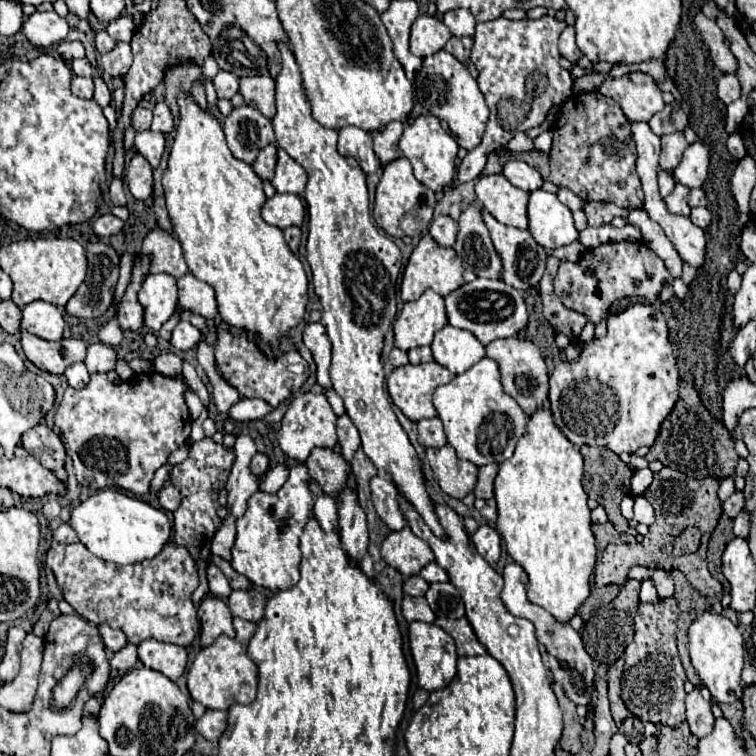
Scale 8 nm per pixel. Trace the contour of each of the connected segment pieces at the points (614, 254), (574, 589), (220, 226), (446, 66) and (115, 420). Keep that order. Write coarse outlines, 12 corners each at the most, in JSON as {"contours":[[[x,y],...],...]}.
{"contours":[[[644,242],[560,264],[554,290],[598,324],[612,302],[662,304],[674,278]],[[540,408],[494,480],[528,600],[568,624],[596,544],[582,456]],[[190,92],[162,186],[224,322],[276,346],[304,266]],[[424,58],[414,98],[474,150],[488,122],[464,64]],[[184,378],[66,388],[54,426],[86,488],[146,494],[188,444]]]}

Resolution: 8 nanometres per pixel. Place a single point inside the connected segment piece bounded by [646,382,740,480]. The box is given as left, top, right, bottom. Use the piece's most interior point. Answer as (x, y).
(690, 440)

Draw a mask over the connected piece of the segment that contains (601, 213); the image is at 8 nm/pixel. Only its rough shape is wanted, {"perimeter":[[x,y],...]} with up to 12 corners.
{"perimeter":[[588,202],[584,212],[590,226],[602,226],[632,210],[606,202]]}

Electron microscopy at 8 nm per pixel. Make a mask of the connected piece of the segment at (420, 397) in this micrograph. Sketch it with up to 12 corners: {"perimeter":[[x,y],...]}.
{"perimeter":[[438,362],[396,368],[392,402],[414,422],[436,418],[432,394],[454,378]]}

